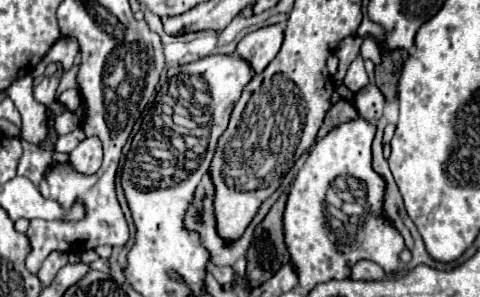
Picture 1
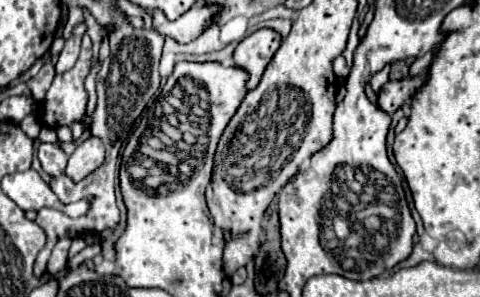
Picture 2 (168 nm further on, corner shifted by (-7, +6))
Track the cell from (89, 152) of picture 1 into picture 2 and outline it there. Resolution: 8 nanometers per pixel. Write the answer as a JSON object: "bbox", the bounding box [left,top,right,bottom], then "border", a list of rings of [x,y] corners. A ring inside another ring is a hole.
{"bbox":[65,136,105,182],"border":[[[91,136],[87,138],[83,144],[77,146],[77,150],[69,156],[69,164],[65,168],[65,174],[79,182],[83,180],[87,174],[95,172],[105,160],[105,148],[103,142],[99,142],[99,138]]]}

